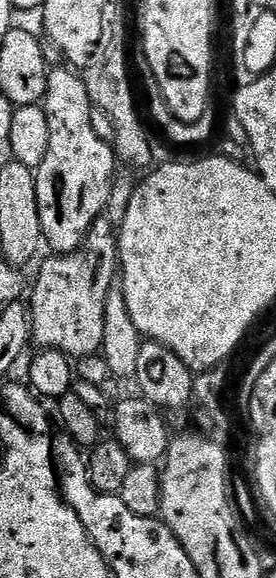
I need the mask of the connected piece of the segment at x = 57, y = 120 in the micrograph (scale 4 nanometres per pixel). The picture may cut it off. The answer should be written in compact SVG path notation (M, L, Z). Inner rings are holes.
M57 66L50 71L43 107L49 115L51 142L47 158L35 172L41 235L54 253L66 254L76 252L85 243L93 223L108 209L119 161L113 145L95 134L91 122L93 99L89 97L84 79L72 67Z

